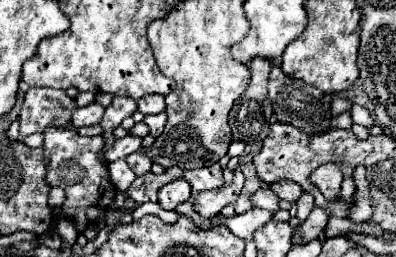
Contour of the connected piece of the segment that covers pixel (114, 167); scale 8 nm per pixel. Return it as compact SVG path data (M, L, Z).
M119 159L112 162L112 164L108 164L108 170L110 170L110 176L114 180L114 186L120 192L126 192L130 188L130 184L136 180L136 174L128 168L125 159Z

